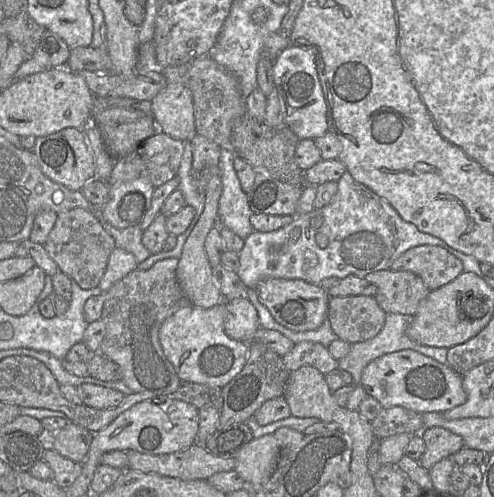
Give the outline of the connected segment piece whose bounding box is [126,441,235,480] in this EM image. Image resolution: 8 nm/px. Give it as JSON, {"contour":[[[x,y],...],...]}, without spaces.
{"contour":[[[197,441],[185,450],[170,454],[151,455],[136,450],[126,453],[128,469],[182,480],[207,480],[216,473],[235,468],[234,458],[215,456]]]}

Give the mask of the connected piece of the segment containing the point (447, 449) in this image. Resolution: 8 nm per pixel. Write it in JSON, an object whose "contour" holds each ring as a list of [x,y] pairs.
{"contour":[[[442,427],[423,429],[421,437],[425,443],[425,451],[418,462],[426,470],[464,447],[463,438],[460,435]]]}

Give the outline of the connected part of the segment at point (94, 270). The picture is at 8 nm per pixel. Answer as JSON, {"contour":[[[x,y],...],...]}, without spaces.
{"contour":[[[74,208],[57,214],[55,225],[43,244],[59,271],[73,279],[82,289],[96,288],[102,279],[109,257],[116,247],[113,237],[91,212]]]}

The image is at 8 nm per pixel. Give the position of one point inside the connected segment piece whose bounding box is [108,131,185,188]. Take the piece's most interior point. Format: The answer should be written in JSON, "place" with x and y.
{"place":[158,158]}

